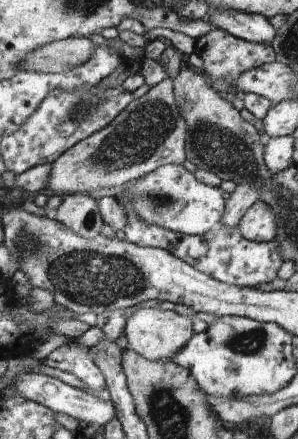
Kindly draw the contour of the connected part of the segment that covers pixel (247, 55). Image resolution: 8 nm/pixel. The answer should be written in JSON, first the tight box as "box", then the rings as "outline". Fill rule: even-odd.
{"box":[193,28,277,84],"outline":[[[213,28],[213,30],[197,38],[193,51],[194,60],[203,66],[204,73],[210,81],[225,80],[232,84],[247,70],[275,62],[277,59],[275,48],[271,44],[248,42],[221,28]]]}

